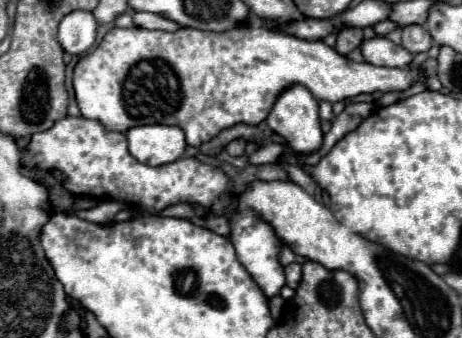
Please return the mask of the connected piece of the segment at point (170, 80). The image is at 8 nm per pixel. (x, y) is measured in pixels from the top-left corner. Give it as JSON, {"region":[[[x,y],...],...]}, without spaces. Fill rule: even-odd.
{"region":[[[239,25],[237,29],[229,29],[223,33],[201,31],[201,29],[179,29],[175,33],[169,31],[149,31],[141,27],[119,29],[113,27],[99,47],[85,55],[73,73],[73,87],[77,95],[77,103],[81,115],[85,119],[99,121],[107,131],[125,133],[131,127],[161,123],[161,125],[177,125],[185,133],[185,141],[191,147],[199,147],[201,143],[213,139],[219,131],[233,127],[237,123],[259,125],[277,97],[299,83],[311,91],[317,101],[337,103],[347,97],[355,97],[359,93],[373,91],[405,91],[413,83],[423,83],[427,77],[437,73],[437,61],[427,59],[423,67],[377,67],[371,63],[355,63],[347,57],[341,57],[333,47],[323,41],[305,41],[293,35],[287,35],[277,29],[269,29],[267,25]],[[129,81],[129,107],[125,101],[125,83]]]}

